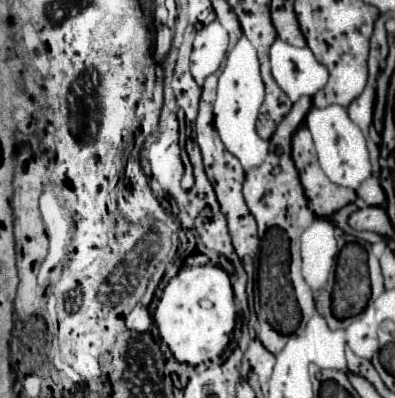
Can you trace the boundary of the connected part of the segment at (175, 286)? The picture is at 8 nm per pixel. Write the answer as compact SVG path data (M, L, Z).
M219 266L183 268L165 286L153 312L161 340L179 362L199 366L217 358L229 344L235 328L235 300L229 274Z

